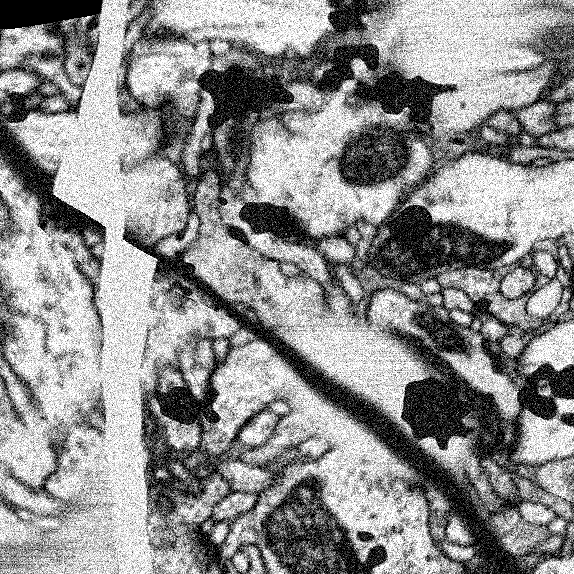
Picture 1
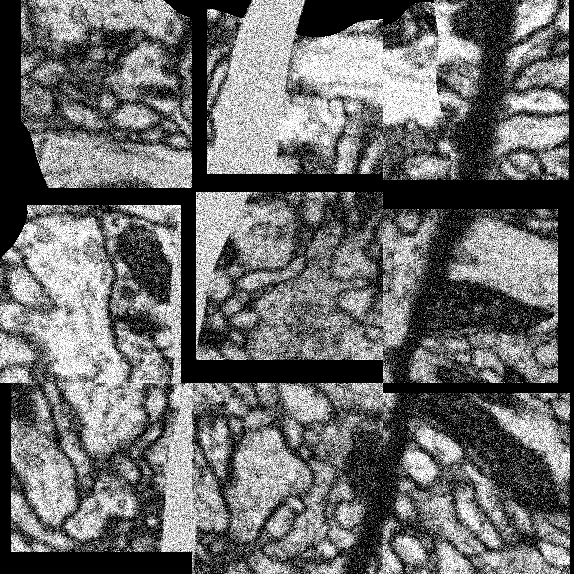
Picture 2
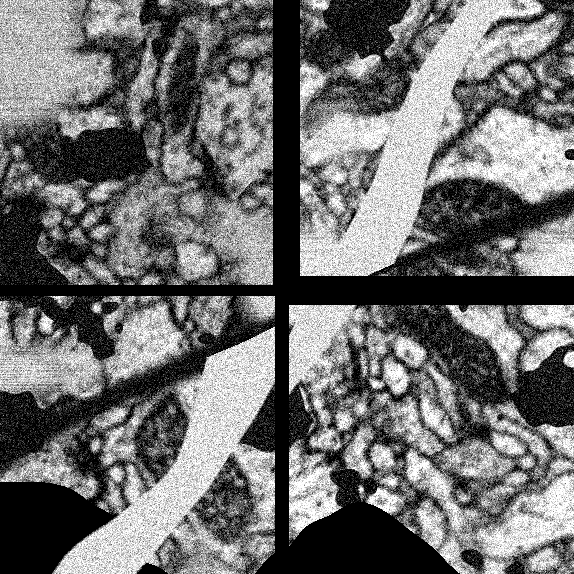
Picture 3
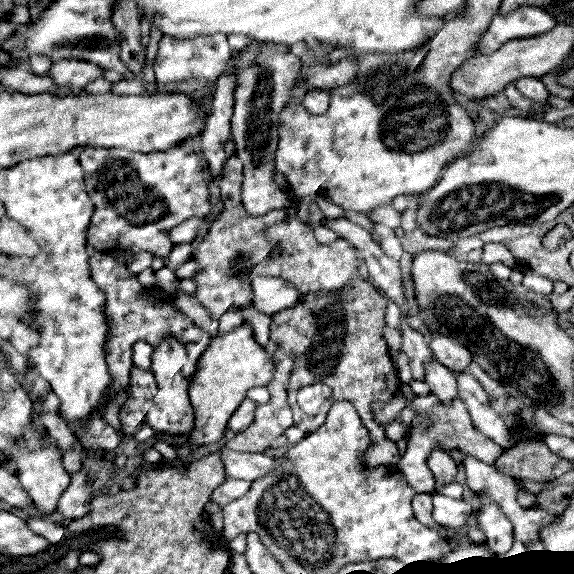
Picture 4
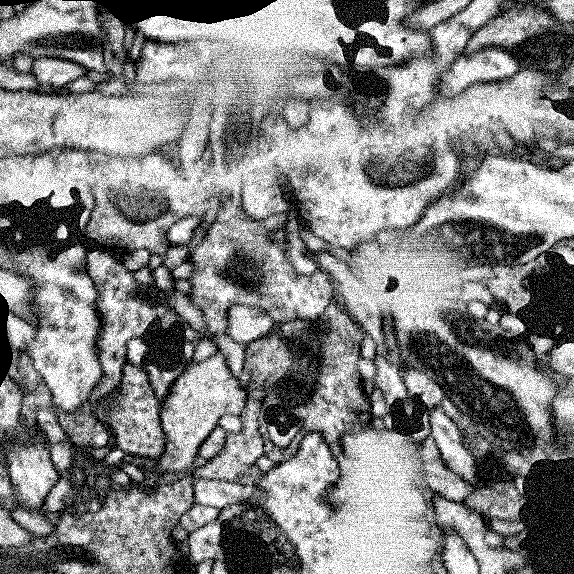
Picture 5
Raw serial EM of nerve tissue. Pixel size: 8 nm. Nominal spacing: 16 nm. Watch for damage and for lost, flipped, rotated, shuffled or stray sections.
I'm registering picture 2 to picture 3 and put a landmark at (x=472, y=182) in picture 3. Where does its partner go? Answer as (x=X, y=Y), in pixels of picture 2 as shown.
(x=459, y=282)

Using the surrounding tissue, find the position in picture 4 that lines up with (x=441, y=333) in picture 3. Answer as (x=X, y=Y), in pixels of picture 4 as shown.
(x=485, y=338)

